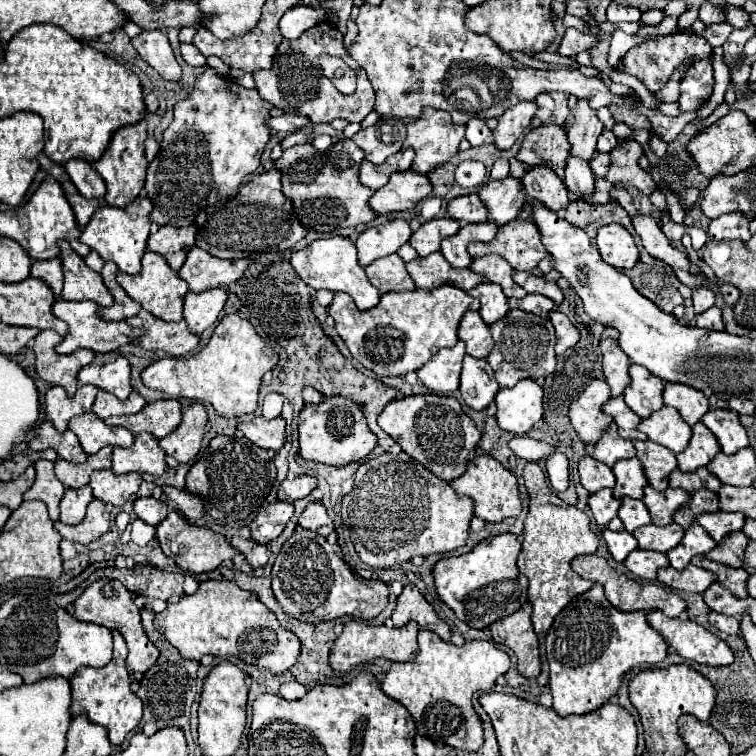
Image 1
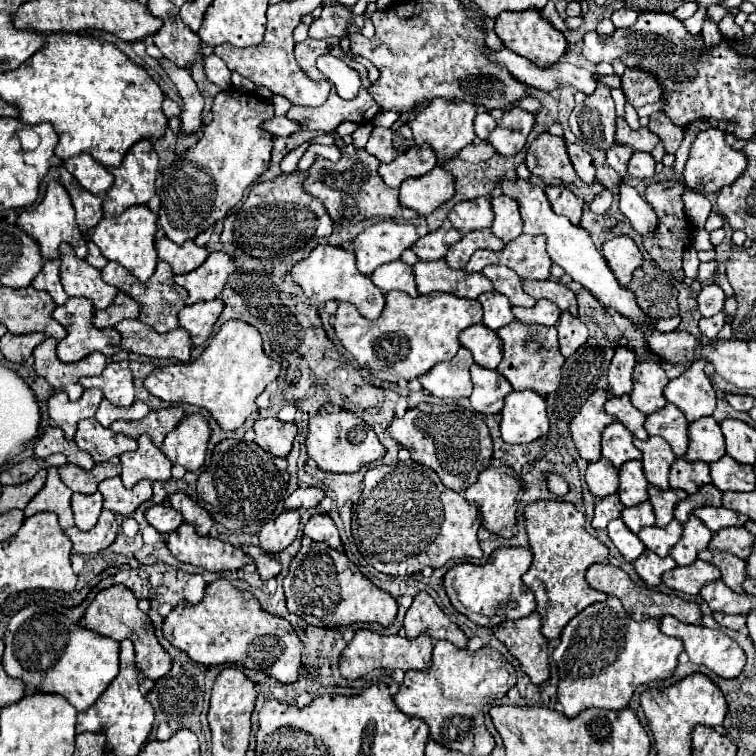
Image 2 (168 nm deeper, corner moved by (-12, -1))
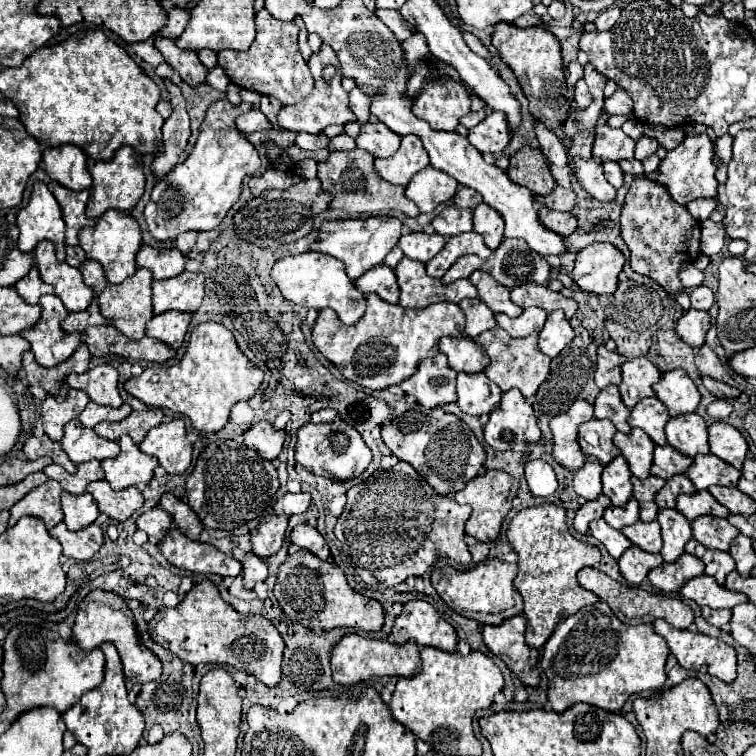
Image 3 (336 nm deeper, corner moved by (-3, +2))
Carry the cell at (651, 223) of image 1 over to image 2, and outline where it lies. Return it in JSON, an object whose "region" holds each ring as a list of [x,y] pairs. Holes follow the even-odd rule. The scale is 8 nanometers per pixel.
{"region":[[[628,184],[620,186],[620,210],[630,220],[632,228],[642,236],[650,236],[658,230],[658,216],[654,208]]]}

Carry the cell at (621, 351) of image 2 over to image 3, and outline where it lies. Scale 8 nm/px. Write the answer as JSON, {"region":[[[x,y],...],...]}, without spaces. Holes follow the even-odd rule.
{"region":[[[603,345],[597,349],[597,371],[595,371],[595,385],[599,389],[607,385],[621,383],[621,355],[617,351],[609,351]]]}

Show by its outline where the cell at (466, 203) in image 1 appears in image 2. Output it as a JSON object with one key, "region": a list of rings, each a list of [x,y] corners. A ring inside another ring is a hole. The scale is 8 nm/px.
{"region":[[[476,198],[476,200],[456,204],[450,210],[448,220],[452,222],[452,226],[456,230],[466,234],[466,232],[472,232],[472,230],[490,228],[492,220],[494,220],[494,212],[492,212],[488,198]]]}

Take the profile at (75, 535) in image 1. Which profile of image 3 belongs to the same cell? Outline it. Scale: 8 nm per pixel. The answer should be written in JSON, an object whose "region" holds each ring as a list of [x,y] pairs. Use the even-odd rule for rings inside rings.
{"region":[[[59,523],[49,533],[55,539],[59,539],[59,543],[63,545],[63,555],[77,559],[77,561],[89,561],[103,545],[103,533],[101,533],[99,525],[95,525],[95,523],[91,527],[75,531],[75,533],[69,531],[65,527],[65,523]]]}

